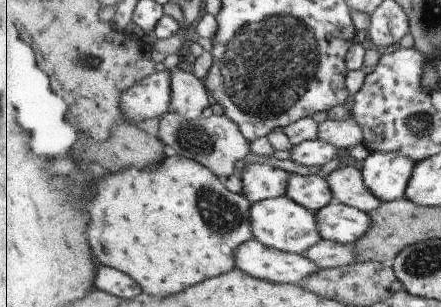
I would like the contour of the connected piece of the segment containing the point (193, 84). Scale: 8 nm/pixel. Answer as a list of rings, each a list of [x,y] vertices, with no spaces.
[[[178,67],[172,70],[171,111],[184,116],[186,121],[203,116],[210,107],[210,93],[205,81],[198,80],[192,72],[184,72]]]

